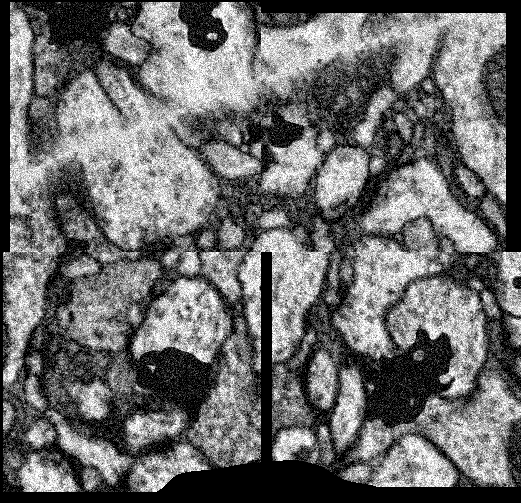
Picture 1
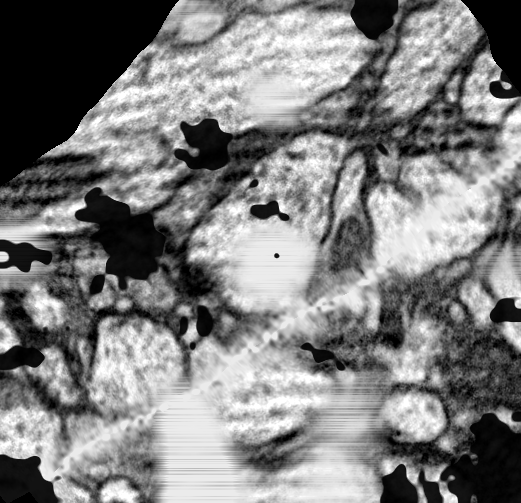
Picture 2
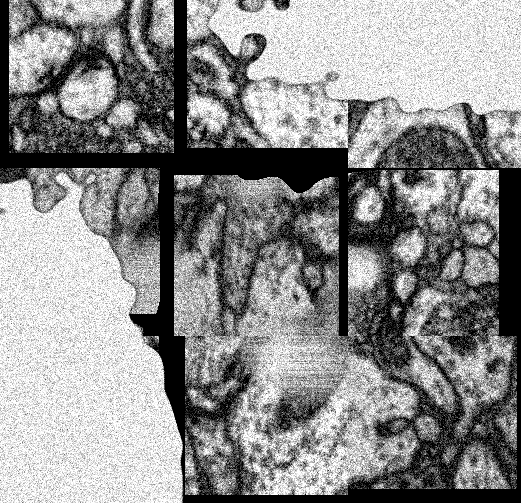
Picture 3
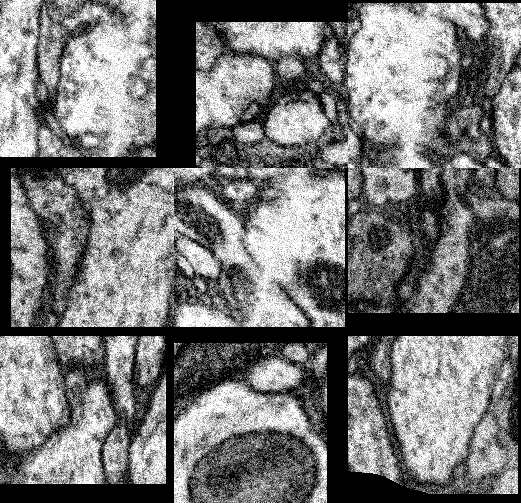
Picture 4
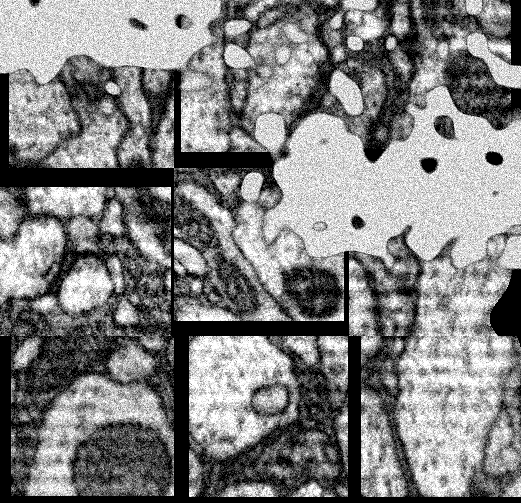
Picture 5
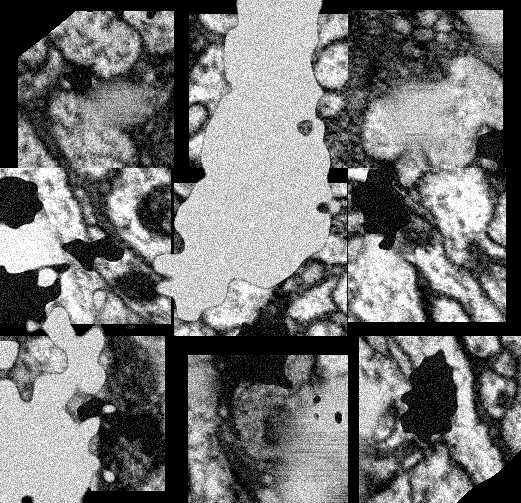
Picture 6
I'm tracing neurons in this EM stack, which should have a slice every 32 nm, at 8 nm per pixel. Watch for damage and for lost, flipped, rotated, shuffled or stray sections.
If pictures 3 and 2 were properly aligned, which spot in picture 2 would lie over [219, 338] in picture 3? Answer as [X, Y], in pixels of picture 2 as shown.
[97, 267]

